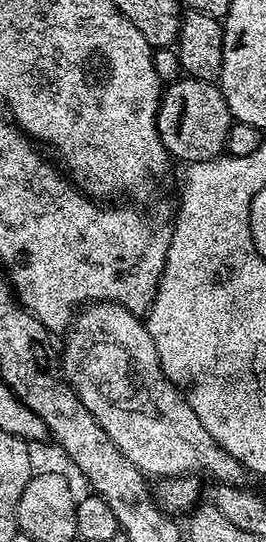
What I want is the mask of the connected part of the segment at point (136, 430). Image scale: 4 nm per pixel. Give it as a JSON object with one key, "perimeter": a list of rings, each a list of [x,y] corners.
{"perimeter":[[[110,301],[90,303],[76,314],[67,336],[69,338],[65,341],[65,350],[62,352],[60,350],[59,353],[59,364],[62,373],[65,374],[65,380],[69,382],[69,385],[75,391],[75,395],[79,395],[83,407],[87,407],[87,411],[91,411],[91,415],[95,415],[99,427],[103,427],[103,431],[107,431],[107,435],[115,443],[115,447],[119,447],[122,455],[127,459],[131,459],[131,463],[135,463],[135,467],[139,467],[142,473],[148,475],[150,478],[157,477],[156,479],[184,477],[186,475],[204,475],[206,478],[208,478],[207,476],[214,477],[214,482],[222,485],[241,485],[244,482],[244,477],[247,477],[245,466],[239,463],[239,459],[231,456],[222,445],[218,445],[217,440],[207,431],[207,427],[203,427],[203,423],[199,423],[199,415],[195,415],[195,411],[189,406],[189,400],[167,379],[167,375],[159,363],[159,355],[155,351],[155,343],[147,331],[144,320],[138,314],[127,311],[127,307],[116,305]]]}

